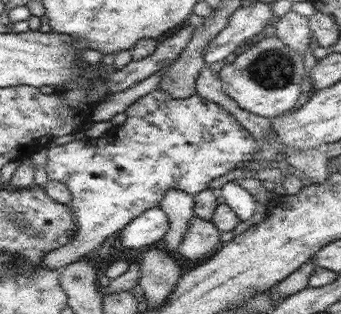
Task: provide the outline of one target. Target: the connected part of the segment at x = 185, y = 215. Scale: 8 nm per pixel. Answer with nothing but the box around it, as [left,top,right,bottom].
[160,189,194,255]

